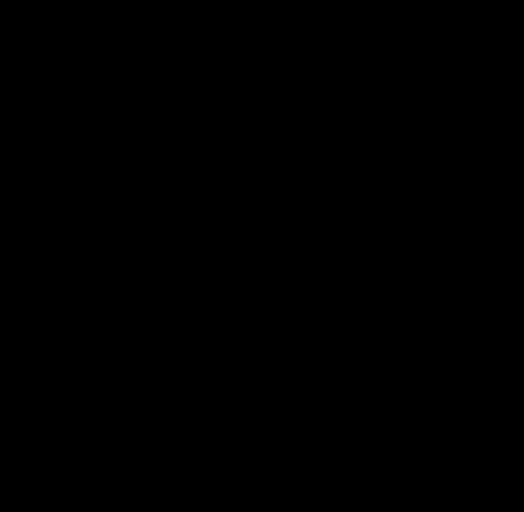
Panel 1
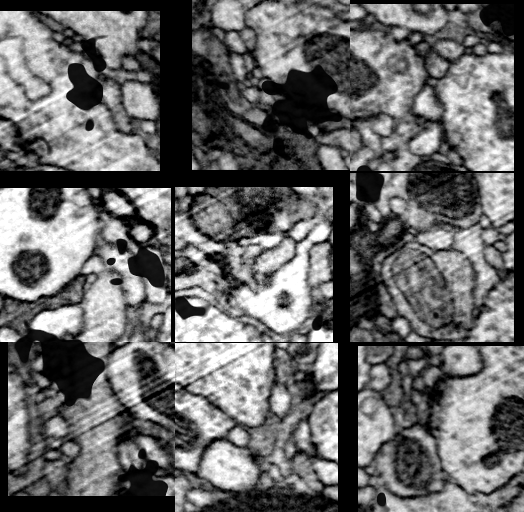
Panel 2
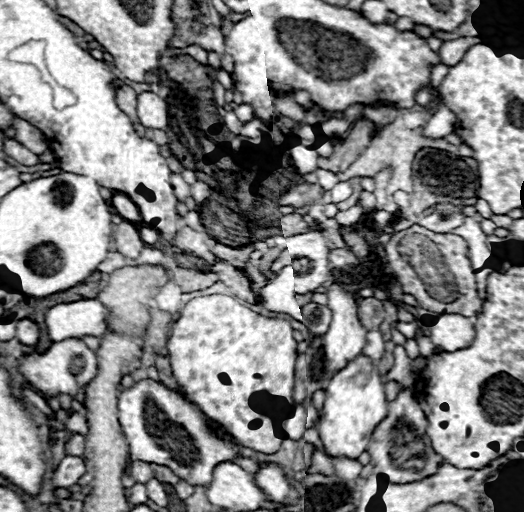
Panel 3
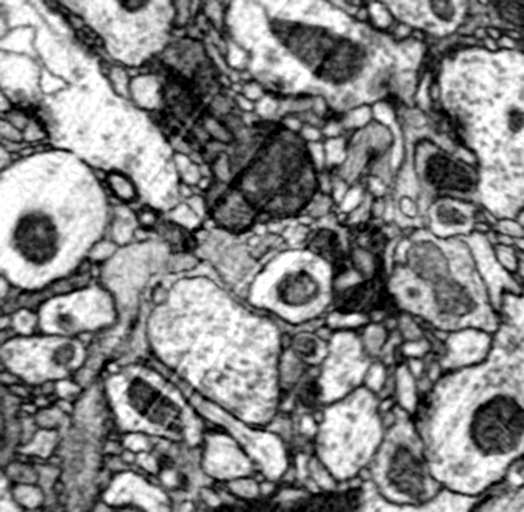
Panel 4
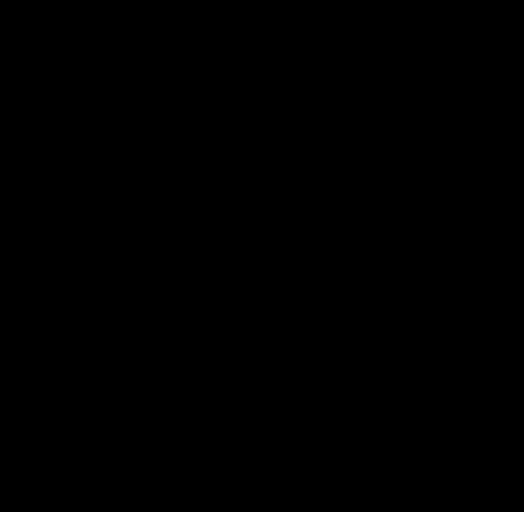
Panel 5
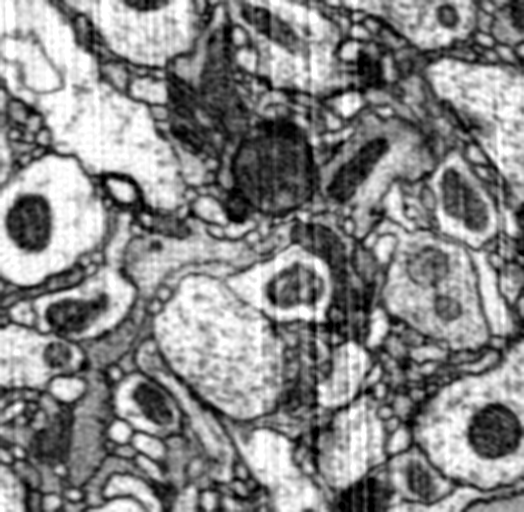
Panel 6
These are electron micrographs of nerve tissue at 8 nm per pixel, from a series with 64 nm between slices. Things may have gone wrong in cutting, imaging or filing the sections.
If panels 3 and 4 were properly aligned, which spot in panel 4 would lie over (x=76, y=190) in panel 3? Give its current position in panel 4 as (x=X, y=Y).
(x=67, y=168)

